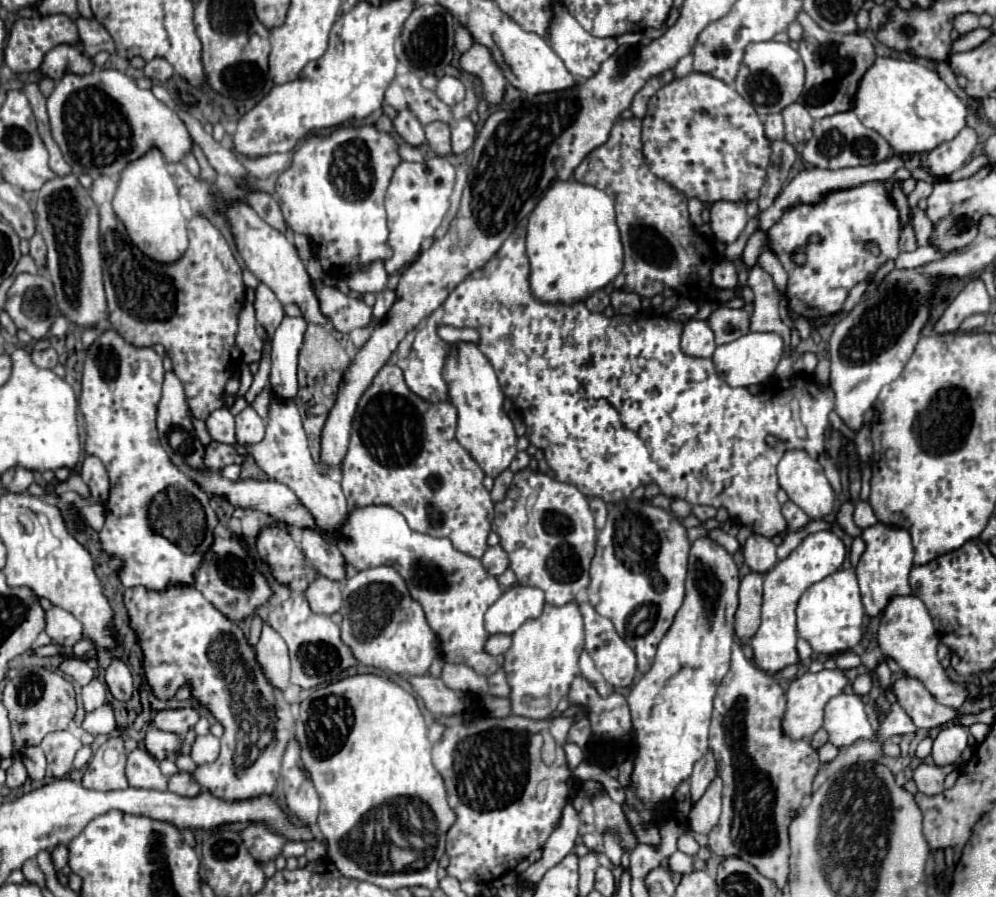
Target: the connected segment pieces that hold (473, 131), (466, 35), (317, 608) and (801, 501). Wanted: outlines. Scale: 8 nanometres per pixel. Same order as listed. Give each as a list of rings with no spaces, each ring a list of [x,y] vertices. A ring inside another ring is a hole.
[[[471,118],[459,120],[453,130],[451,130],[451,144],[453,144],[453,154],[463,154],[471,150],[473,142],[477,138],[477,128],[471,122]]]
[[[457,26],[457,30],[455,30],[455,48],[461,54],[465,54],[471,46],[473,46],[473,38],[471,38],[471,32],[467,30],[467,26]]]
[[[317,576],[311,586],[305,592],[307,602],[315,614],[327,614],[331,616],[341,608],[341,592],[339,584],[335,580]]]
[[[787,450],[777,466],[777,476],[779,476],[779,484],[787,492],[789,500],[795,502],[809,518],[825,518],[827,514],[831,514],[831,510],[835,506],[835,492],[833,492],[829,480],[825,478],[823,466],[817,460],[809,458],[807,452]]]

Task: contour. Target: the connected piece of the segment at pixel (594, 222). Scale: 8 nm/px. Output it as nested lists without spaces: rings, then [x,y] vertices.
[[[575,180],[553,182],[529,216],[527,256],[531,262],[531,292],[541,302],[573,304],[577,300],[585,300],[595,290],[605,288],[623,268],[623,246],[619,240],[619,228],[615,224],[615,200],[589,184]]]

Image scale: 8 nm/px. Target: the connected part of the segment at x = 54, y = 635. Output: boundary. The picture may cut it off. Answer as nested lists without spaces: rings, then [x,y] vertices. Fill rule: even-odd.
[[[51,606],[45,612],[45,632],[61,648],[73,648],[73,644],[83,638],[81,622],[73,614],[57,606]]]

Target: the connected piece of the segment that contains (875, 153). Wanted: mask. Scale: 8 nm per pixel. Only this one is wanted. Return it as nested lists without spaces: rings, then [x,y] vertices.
[[[839,112],[821,120],[815,120],[813,126],[813,138],[805,144],[803,150],[803,160],[813,164],[815,168],[829,168],[829,170],[839,170],[839,168],[849,168],[849,166],[867,166],[875,162],[883,162],[891,156],[891,146],[889,142],[879,136],[875,130],[865,128],[855,112]]]

